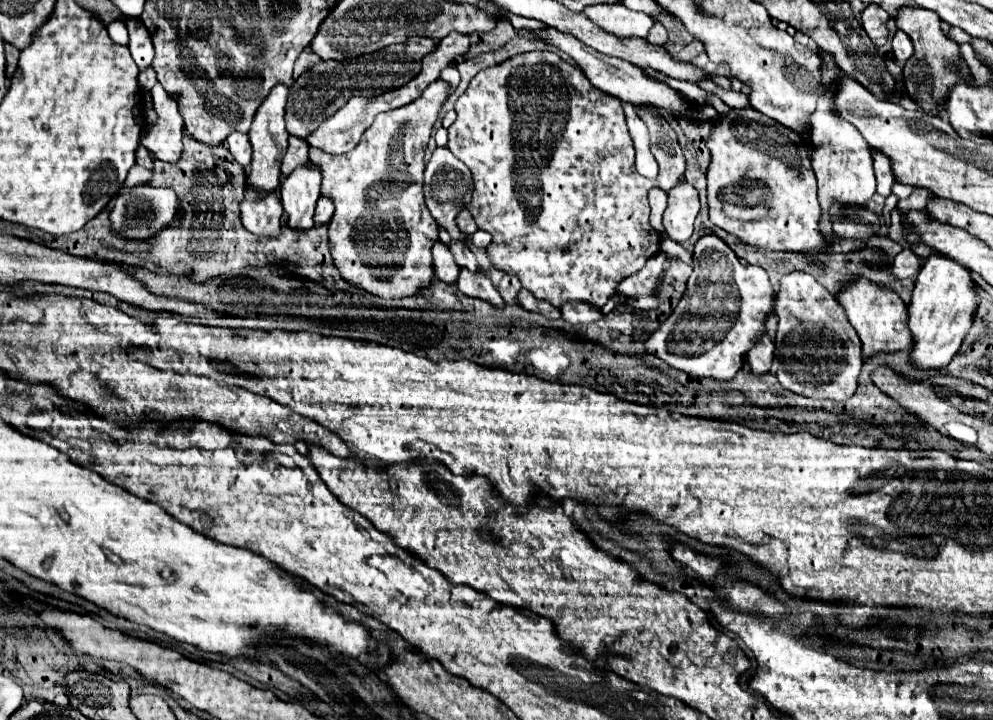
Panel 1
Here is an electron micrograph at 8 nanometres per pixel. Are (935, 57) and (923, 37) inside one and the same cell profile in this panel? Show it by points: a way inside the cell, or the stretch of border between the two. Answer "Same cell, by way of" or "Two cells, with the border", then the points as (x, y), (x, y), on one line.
Same cell, by way of (929, 45)

